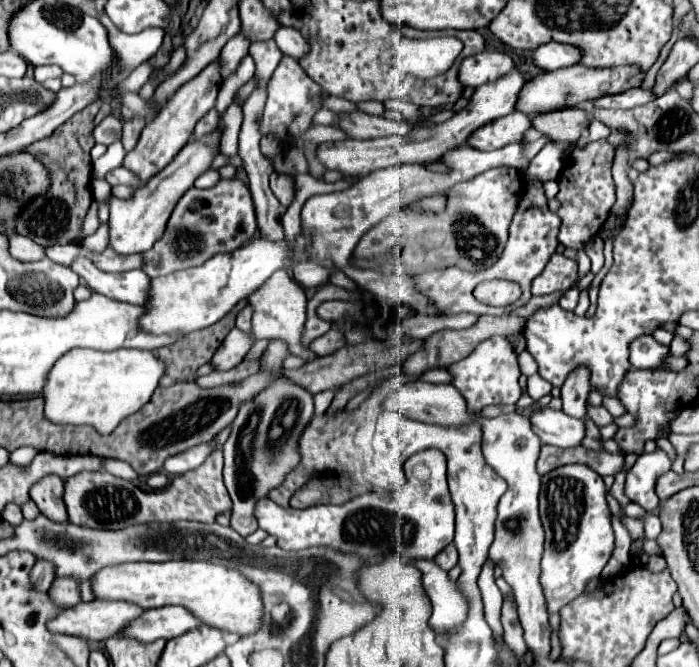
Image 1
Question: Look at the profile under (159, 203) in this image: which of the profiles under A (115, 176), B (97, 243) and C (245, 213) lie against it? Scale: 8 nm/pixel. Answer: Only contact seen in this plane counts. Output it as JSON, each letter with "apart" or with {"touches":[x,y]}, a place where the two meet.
{"A":{"touches":[107,182]},"B":{"touches":[109,232]},"C":{"touches":[168,218]}}

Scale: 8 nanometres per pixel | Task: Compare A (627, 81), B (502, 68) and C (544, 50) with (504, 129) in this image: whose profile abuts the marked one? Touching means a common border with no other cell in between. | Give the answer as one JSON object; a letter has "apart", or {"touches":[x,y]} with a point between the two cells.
{"A":{"touches":[523,112]},"B":"apart","C":"apart"}

